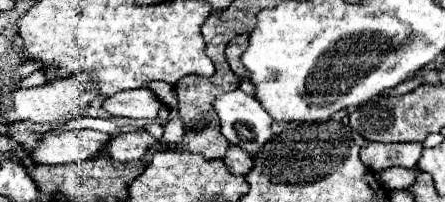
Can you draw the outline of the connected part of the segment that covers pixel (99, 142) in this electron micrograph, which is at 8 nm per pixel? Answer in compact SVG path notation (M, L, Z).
M89 129L63 131L59 135L49 133L43 135L39 145L31 151L31 161L33 165L65 165L85 161L99 153L109 139L111 135Z

